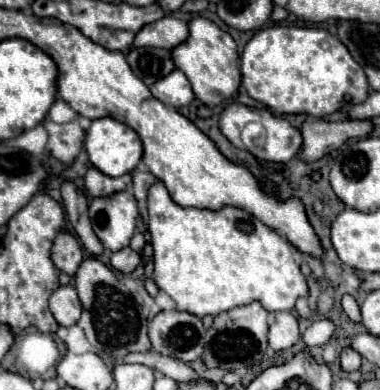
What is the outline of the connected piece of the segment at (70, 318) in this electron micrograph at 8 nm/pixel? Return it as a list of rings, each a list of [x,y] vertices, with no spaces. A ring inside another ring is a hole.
[[[63,285],[57,291],[53,291],[53,295],[49,297],[49,309],[51,309],[53,317],[57,319],[57,323],[65,325],[65,327],[75,325],[83,311],[77,291],[71,285]]]

